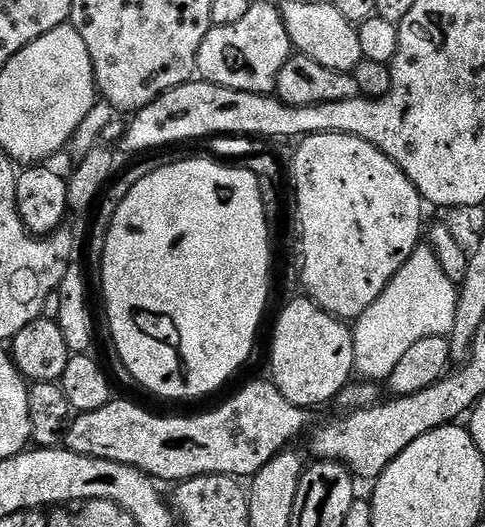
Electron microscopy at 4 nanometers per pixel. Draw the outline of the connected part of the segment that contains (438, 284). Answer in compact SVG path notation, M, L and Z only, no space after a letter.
M426 245L415 248L415 252L397 269L389 285L354 320L351 336L353 337L354 374L363 381L385 381L393 373L397 361L417 345L417 341L425 341L425 337L447 337L454 325L454 314L458 307L458 290L449 277L445 277L445 269Z

